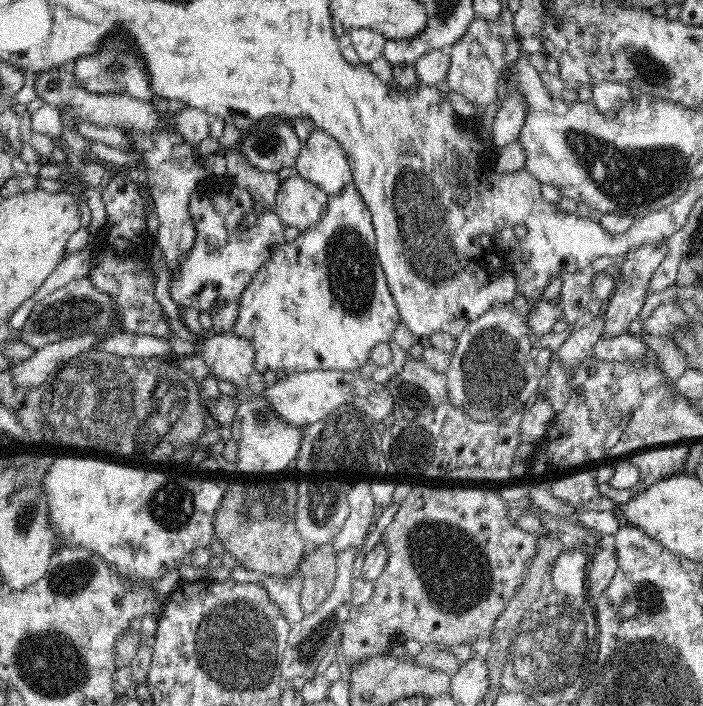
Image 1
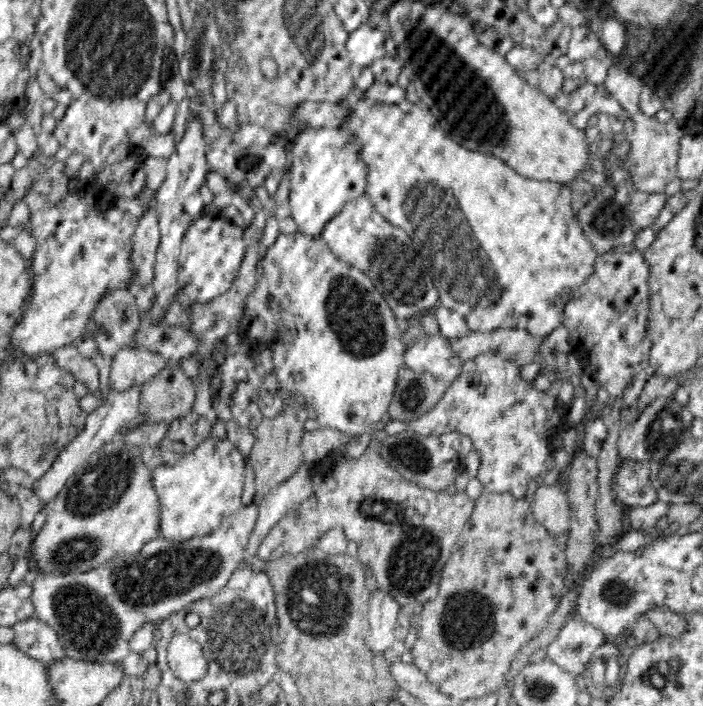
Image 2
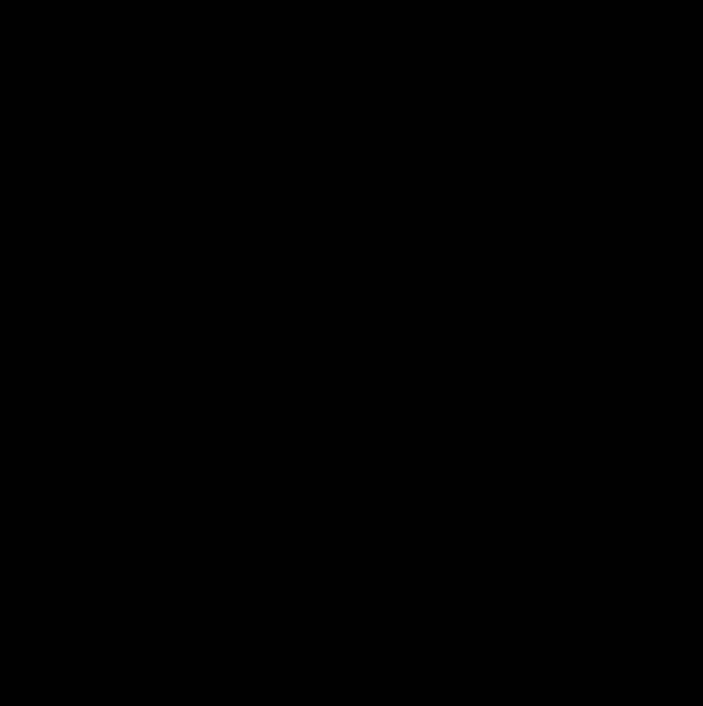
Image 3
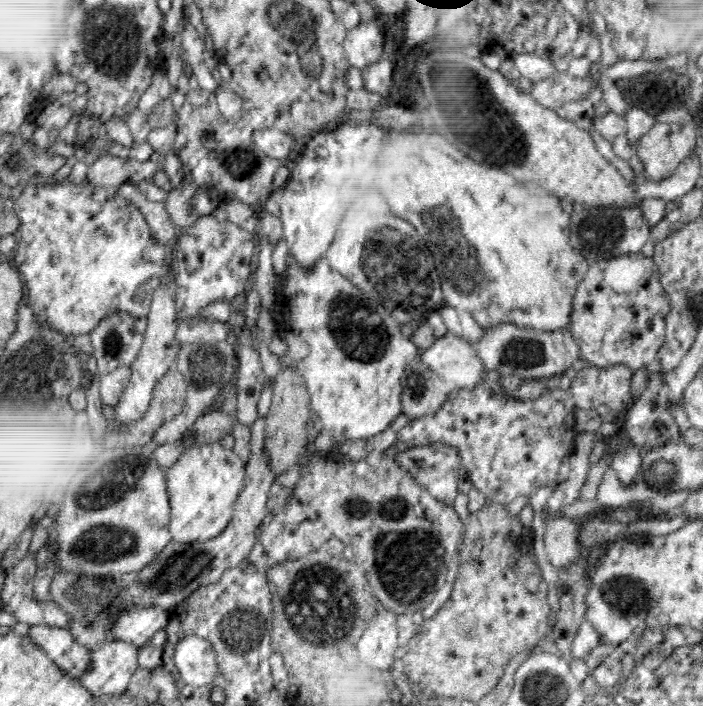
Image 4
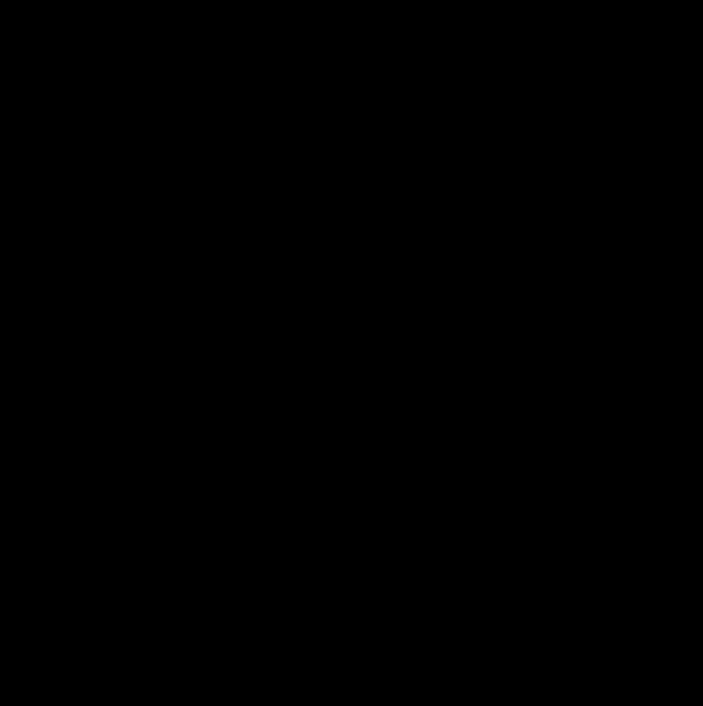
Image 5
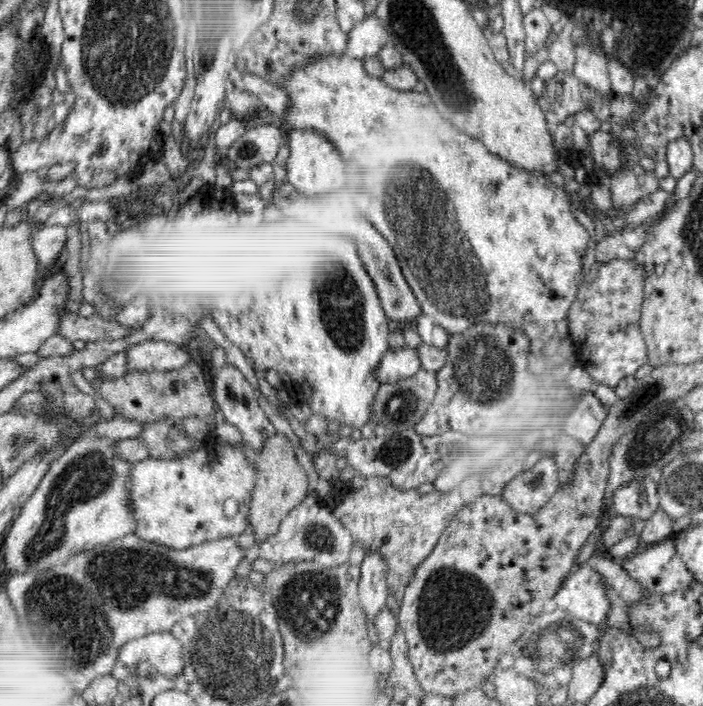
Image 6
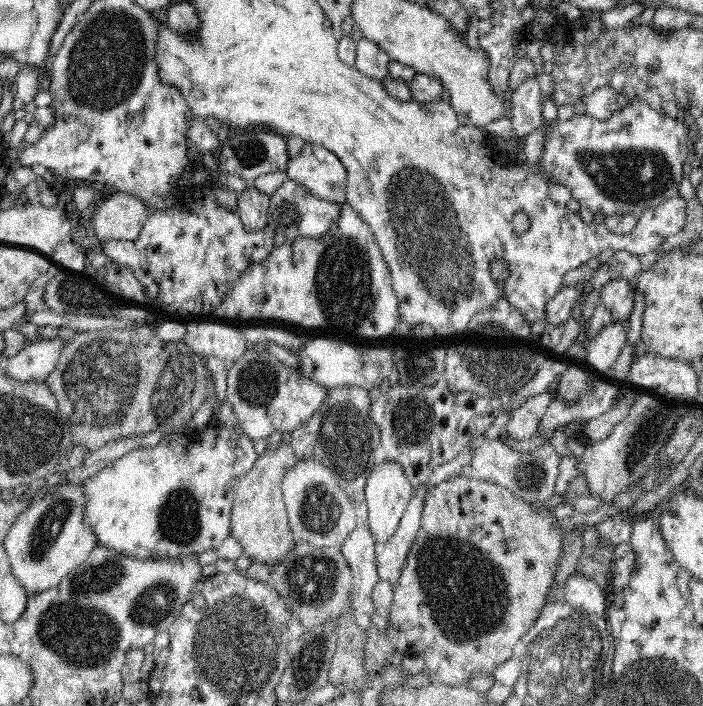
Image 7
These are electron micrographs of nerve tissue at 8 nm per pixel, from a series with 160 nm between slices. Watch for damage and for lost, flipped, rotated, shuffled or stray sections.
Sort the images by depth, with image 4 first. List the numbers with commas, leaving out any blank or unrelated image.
4, 2, 6, 7, 1

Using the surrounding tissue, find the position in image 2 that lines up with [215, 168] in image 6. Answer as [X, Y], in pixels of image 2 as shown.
[217, 176]

